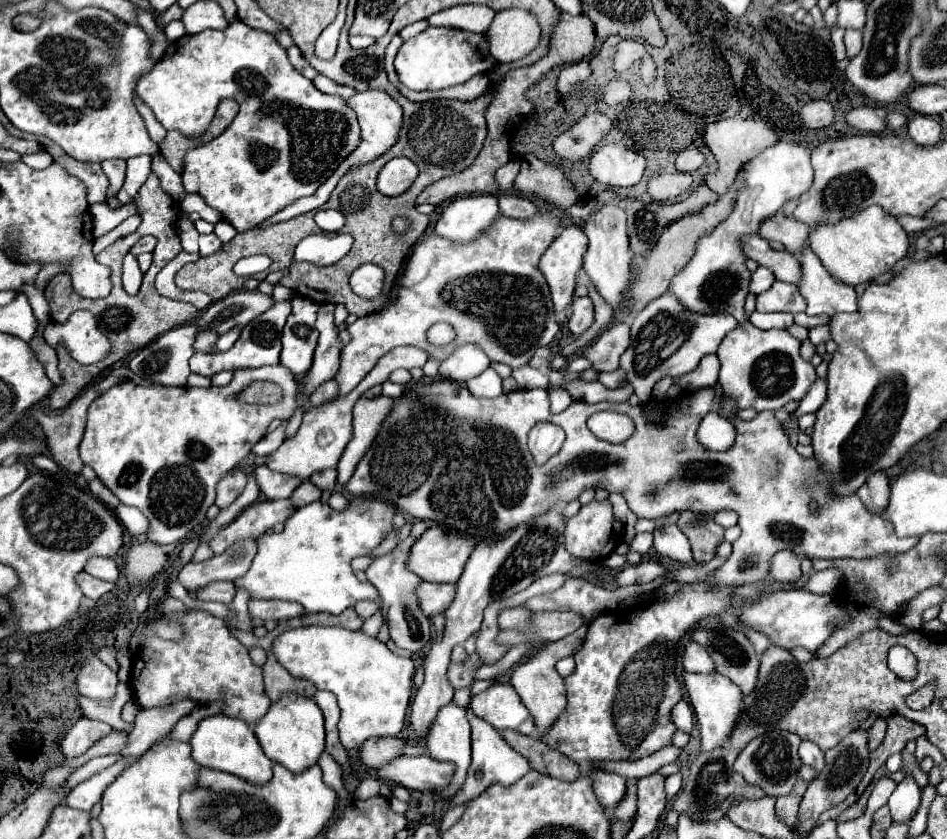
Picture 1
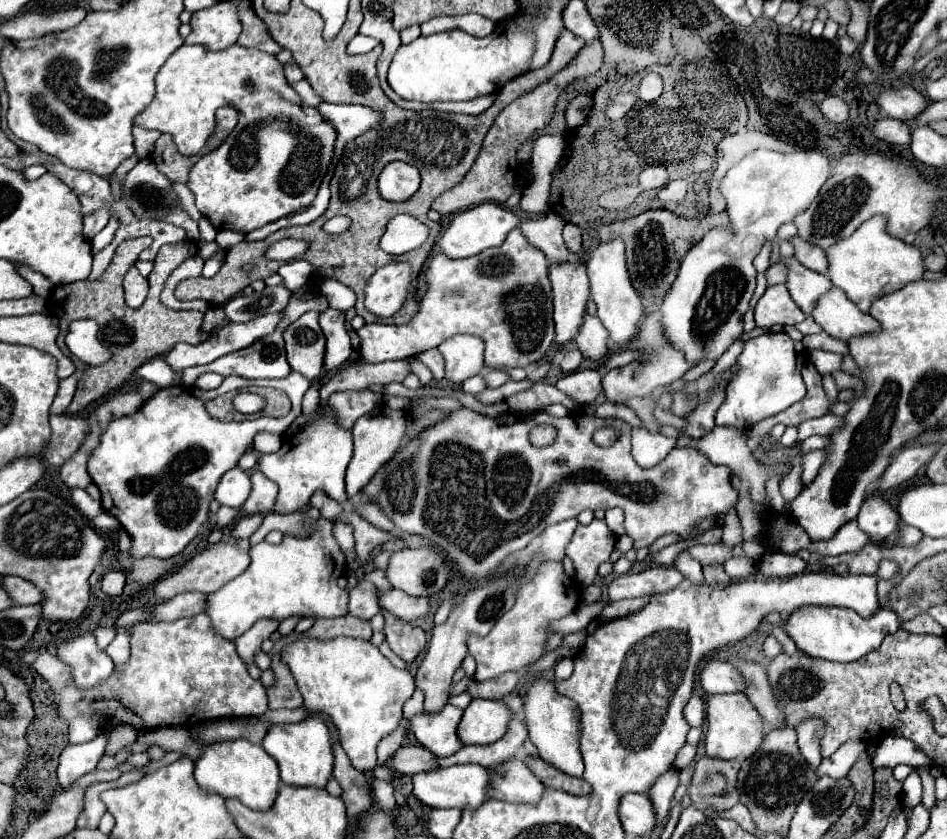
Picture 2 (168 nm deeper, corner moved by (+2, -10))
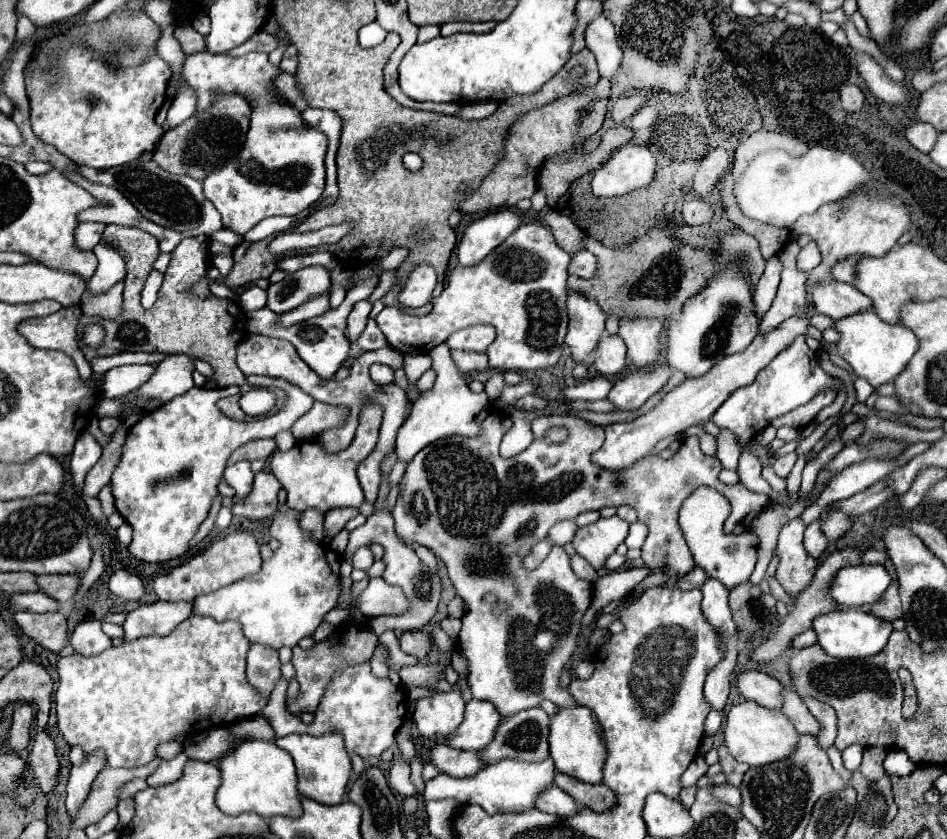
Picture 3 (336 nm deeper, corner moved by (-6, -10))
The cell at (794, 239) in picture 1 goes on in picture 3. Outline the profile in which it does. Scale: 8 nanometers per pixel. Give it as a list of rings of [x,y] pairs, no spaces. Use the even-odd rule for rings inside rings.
[[[855,257],[841,259],[841,263],[837,263],[837,267],[833,267],[833,279],[843,281],[843,283],[851,283],[855,277],[855,265],[857,265]]]

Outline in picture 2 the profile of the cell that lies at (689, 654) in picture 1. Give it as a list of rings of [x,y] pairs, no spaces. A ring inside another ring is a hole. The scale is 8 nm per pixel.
[[[707,661],[701,667],[701,687],[707,693],[745,693],[745,677],[731,665],[721,661]]]

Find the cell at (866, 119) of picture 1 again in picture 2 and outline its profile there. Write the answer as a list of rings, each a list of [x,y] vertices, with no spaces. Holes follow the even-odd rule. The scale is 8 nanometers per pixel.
[[[879,119],[873,127],[873,135],[895,145],[909,145],[911,143],[911,129],[907,123],[899,119]]]

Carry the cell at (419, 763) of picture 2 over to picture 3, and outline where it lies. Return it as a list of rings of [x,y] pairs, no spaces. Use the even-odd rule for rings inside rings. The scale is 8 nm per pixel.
[[[435,745],[427,761],[433,763],[441,773],[447,773],[453,777],[475,775],[485,765],[479,759],[477,751],[457,751],[447,745]]]

